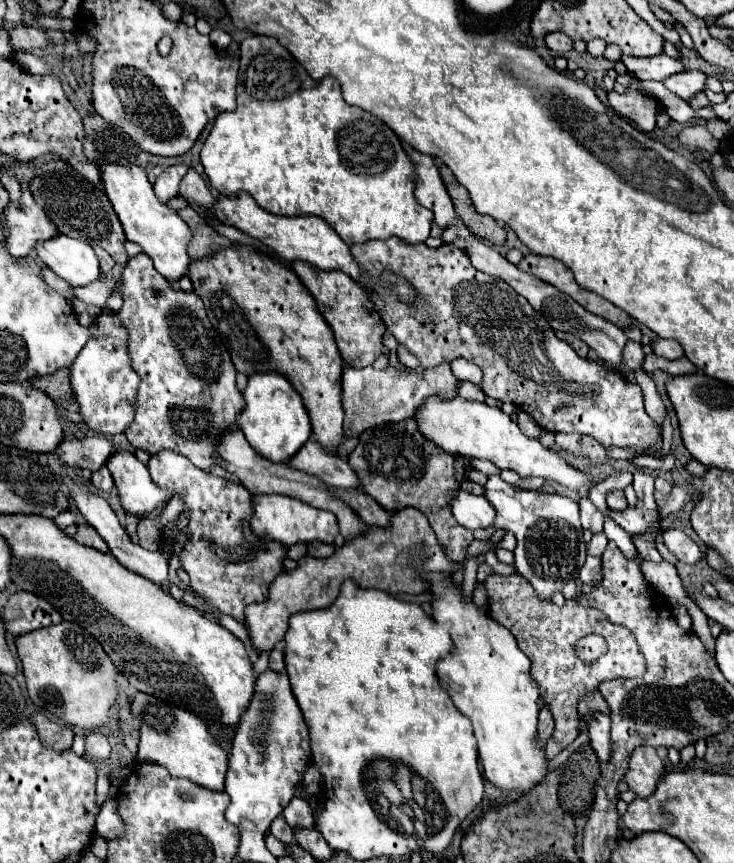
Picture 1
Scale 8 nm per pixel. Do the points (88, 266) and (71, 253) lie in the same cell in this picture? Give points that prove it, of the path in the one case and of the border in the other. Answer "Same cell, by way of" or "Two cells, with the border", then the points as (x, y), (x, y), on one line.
Same cell, by way of (80, 262)

